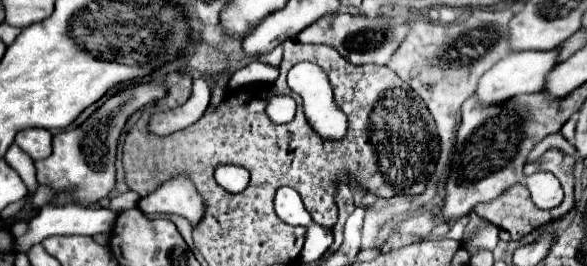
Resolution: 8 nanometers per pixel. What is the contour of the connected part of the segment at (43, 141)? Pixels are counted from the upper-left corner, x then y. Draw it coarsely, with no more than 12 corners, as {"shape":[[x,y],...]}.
{"shape":[[24,129],[16,145],[34,161],[52,153],[48,129]]}

